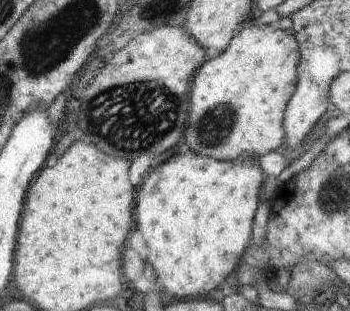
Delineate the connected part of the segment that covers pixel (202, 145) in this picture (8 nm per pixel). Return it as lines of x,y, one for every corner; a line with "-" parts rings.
260,23
238,31
228,48
220,56
204,61
194,76
192,110
184,132
184,140
188,142
188,146
202,156
212,156
221,161
233,161
242,153
261,157
280,148
287,138
283,123
284,113
288,101
296,92
300,59
299,44
294,34

